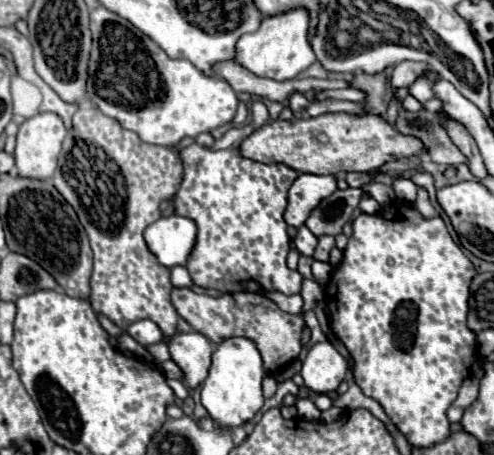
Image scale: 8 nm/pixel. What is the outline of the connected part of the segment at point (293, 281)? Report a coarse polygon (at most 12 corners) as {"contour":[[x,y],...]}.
{"contour":[[237,147],[181,149],[193,283],[299,293],[285,265],[299,173]]}

